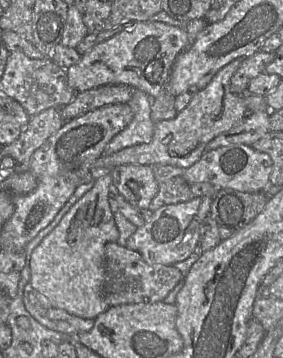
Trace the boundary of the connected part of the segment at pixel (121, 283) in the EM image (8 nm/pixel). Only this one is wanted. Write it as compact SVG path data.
M117 242L105 246L104 298L109 307L164 301L165 297L184 278L182 272L173 265L150 265L137 251L121 246Z

